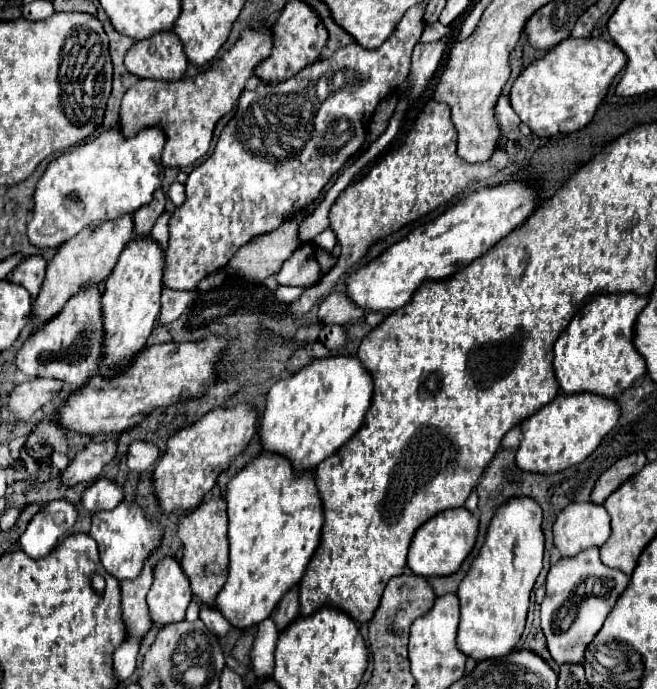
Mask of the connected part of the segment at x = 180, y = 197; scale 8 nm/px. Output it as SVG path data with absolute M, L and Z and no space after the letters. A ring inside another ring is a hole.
M172 183L170 185L170 189L168 189L168 197L170 197L170 201L176 205L176 207L180 207L182 203L184 203L184 199L186 199L186 195L184 195L184 185L182 183Z

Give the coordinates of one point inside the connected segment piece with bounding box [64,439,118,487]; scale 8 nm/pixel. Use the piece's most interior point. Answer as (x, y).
(87, 465)

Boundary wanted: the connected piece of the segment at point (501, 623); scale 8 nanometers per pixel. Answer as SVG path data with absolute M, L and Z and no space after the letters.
M510 499L496 511L484 547L456 593L460 599L460 627L456 643L464 655L476 661L496 659L508 655L520 641L530 593L542 569L544 535L540 523L542 509L534 499Z

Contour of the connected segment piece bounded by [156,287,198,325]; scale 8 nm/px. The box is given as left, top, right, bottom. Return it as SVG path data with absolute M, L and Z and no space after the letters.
M162 287L162 297L160 297L160 313L158 313L158 321L156 325L168 325L172 321L176 321L182 311L194 303L198 299L198 289L194 291L174 291L168 287Z

